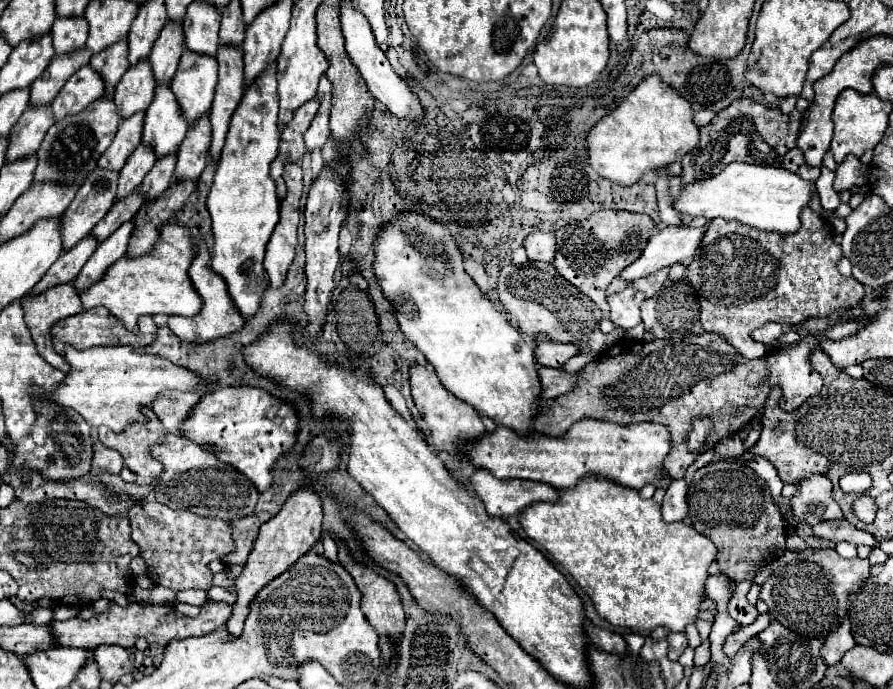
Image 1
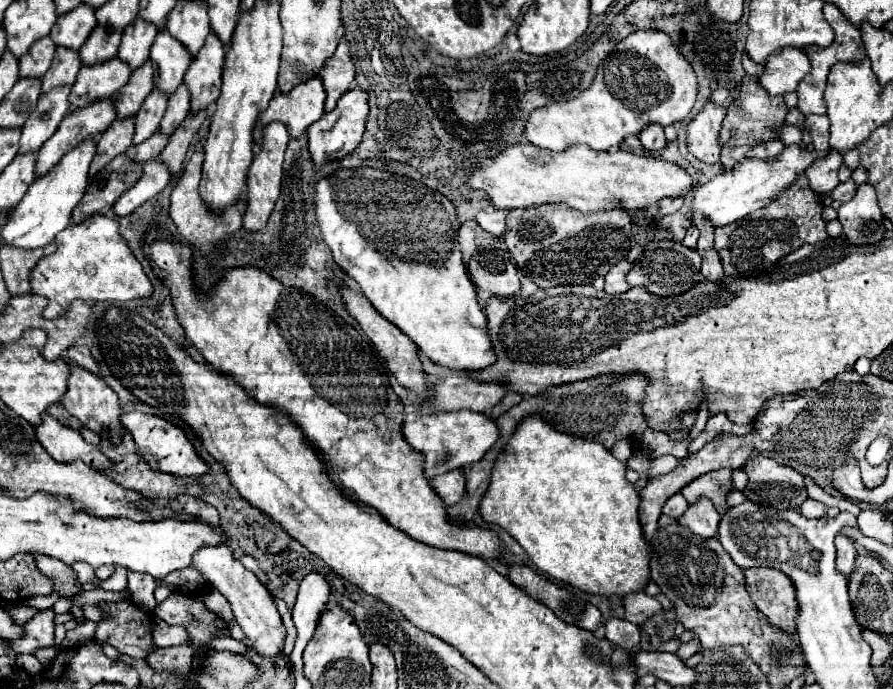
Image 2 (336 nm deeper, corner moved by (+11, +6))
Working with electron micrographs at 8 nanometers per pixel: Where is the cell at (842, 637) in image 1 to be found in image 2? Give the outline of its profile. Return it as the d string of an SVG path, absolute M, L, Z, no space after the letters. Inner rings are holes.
M839 533L835 537L835 547L837 547L837 569L843 573L843 575L851 575L853 573L853 561L855 561L855 545L853 545L853 539L849 539L847 535Z

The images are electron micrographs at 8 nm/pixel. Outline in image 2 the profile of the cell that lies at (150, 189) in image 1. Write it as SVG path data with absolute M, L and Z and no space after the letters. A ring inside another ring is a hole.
M181 83L181 85L177 87L175 95L169 97L169 105L167 105L165 117L163 117L163 121L161 121L161 133L171 135L171 133L181 125L181 121L183 121L183 119L187 117L187 113L189 113L189 107L191 107L189 101L191 101L191 97L189 97L189 91L187 91L187 85Z

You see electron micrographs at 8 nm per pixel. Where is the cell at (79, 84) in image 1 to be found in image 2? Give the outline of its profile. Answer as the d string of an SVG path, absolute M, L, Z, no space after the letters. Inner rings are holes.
M95 27L91 31L87 43L79 49L83 65L97 65L105 59L111 59L117 55L117 47L121 43L121 33L119 31L107 31L107 27Z

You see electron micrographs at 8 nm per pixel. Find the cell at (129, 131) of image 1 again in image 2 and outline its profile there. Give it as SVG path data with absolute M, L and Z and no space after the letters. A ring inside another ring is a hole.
M151 61L143 63L143 67L137 67L131 73L131 79L119 89L119 95L115 95L115 107L117 107L117 117L131 117L135 115L145 97L151 93L153 89L153 67Z

